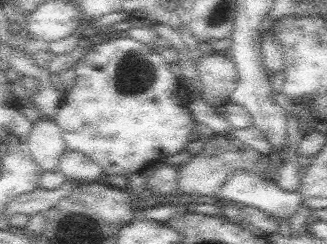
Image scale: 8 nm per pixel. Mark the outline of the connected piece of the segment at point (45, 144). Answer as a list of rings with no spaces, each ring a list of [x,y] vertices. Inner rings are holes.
[[[37,119],[27,137],[27,151],[33,163],[41,173],[57,173],[61,157],[67,151],[61,131],[55,127],[55,121]]]

